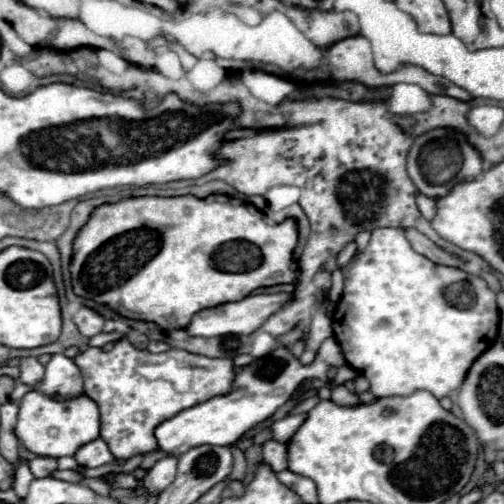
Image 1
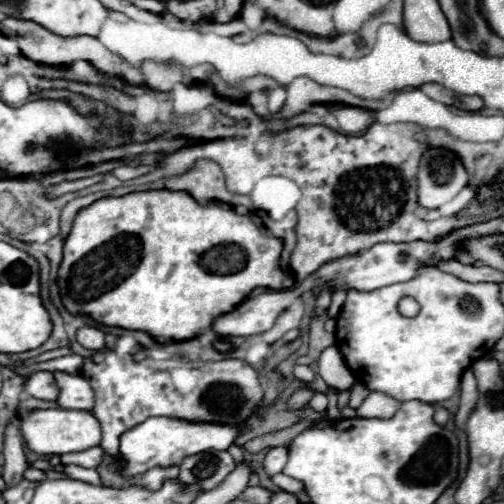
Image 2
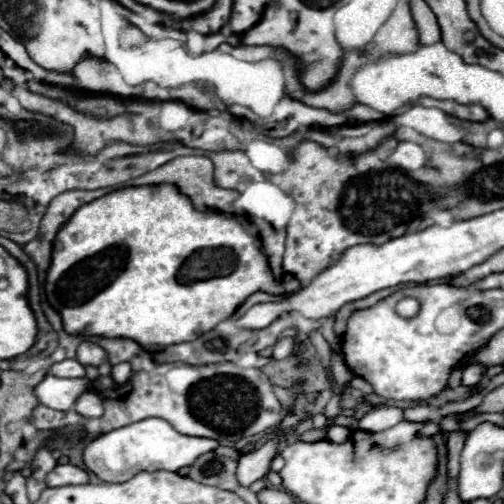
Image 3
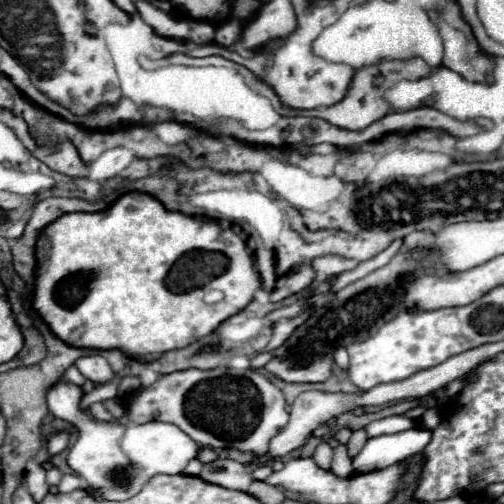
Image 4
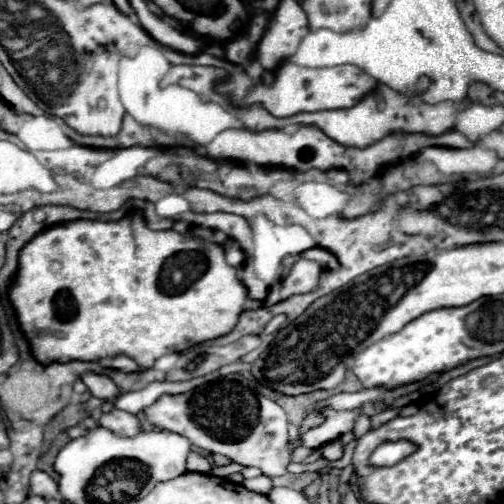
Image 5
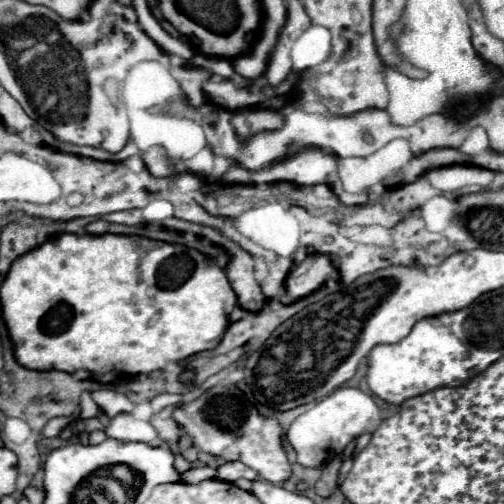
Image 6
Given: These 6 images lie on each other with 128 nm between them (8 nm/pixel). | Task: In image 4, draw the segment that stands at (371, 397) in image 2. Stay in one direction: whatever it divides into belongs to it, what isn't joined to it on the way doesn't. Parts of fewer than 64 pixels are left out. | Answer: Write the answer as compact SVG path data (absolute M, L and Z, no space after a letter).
M388 416L388 418L380 418L380 420L370 422L364 430L368 436L382 436L382 434L402 432L402 430L408 430L414 426L416 426L416 422L406 416Z

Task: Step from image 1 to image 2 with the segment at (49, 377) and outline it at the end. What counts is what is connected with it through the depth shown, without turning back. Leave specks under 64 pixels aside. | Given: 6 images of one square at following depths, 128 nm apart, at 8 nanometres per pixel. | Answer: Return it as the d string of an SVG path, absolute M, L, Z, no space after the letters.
M54 372L54 382L60 390L56 404L60 408L80 408L92 412L92 388L82 374L68 374L68 372Z

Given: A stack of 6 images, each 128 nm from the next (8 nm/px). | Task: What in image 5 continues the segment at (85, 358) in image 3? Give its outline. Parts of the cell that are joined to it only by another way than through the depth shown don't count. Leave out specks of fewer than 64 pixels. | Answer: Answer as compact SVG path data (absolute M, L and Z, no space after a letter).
M86 372L82 376L82 382L88 386L88 390L102 400L112 400L120 394L120 390L116 388L116 384L112 382L112 378L104 376L104 374L96 374L96 372Z

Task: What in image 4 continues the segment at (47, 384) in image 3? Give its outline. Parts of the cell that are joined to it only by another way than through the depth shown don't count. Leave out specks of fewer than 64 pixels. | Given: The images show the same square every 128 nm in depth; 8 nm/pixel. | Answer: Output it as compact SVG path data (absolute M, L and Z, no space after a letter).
M60 378L46 392L48 410L74 424L80 432L76 444L70 448L68 466L86 480L86 490L106 498L106 500L128 500L156 474L182 474L186 464L198 456L200 446L168 422L146 422L120 426L118 422L96 422L86 412L80 410L80 400L84 392L80 386Z

